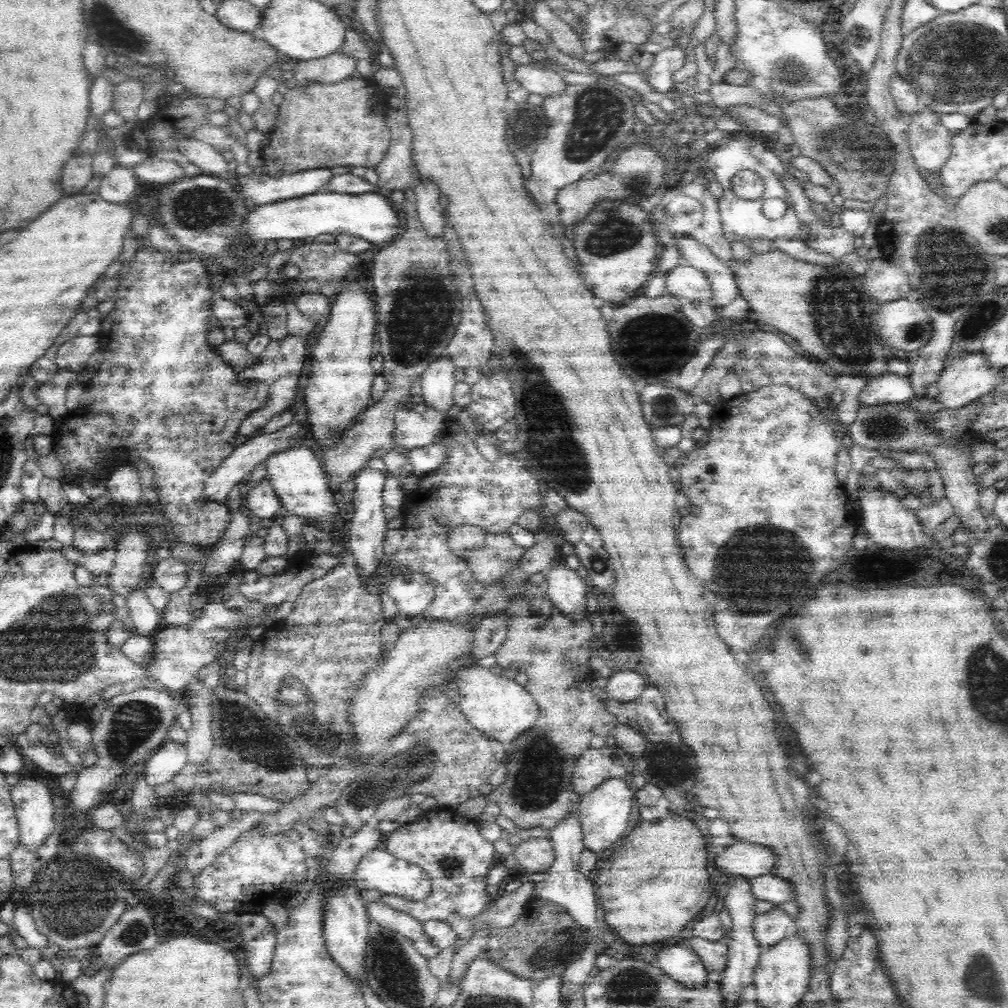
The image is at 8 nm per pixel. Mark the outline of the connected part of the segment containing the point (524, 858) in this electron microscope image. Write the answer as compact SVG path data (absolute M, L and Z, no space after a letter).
M549 837L521 841L514 846L513 854L517 858L517 869L525 876L531 873L546 873L555 859L555 850Z

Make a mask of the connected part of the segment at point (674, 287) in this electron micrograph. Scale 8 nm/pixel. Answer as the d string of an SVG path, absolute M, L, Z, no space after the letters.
M680 263L666 274L666 293L690 302L711 302L712 290L700 270Z

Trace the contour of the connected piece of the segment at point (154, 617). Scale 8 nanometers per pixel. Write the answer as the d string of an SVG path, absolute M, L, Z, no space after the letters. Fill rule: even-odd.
M141 586L128 596L127 606L130 616L129 624L134 634L149 637L160 629L158 613L150 604L148 595Z

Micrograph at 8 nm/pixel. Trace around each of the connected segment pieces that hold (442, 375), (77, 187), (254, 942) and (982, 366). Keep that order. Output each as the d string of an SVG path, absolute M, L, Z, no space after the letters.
M448 355L433 360L421 374L421 398L426 405L440 413L446 412L455 404L452 397L455 384L456 365Z
M78 154L72 160L68 160L62 168L62 176L60 176L62 178L60 186L64 190L63 194L69 196L83 192L83 188L88 186L88 182L93 177L92 162L92 154Z
M268 930L258 934L256 938L246 941L246 956L248 956L249 971L252 978L264 978L270 974L275 953L276 933Z
M980 352L968 354L964 360L947 364L936 381L936 402L942 411L952 411L970 405L992 390L1003 377L1003 372L991 372Z

